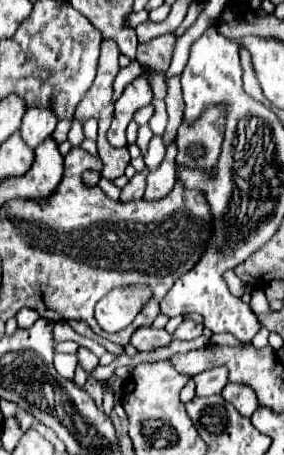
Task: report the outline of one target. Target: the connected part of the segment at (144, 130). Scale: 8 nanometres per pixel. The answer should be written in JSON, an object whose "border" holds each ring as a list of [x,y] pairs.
{"border":[[[141,125],[139,133],[137,133],[137,145],[139,145],[139,149],[141,149],[143,155],[145,155],[145,147],[149,147],[149,139],[151,137],[153,137],[153,133],[151,133],[149,125]]]}

